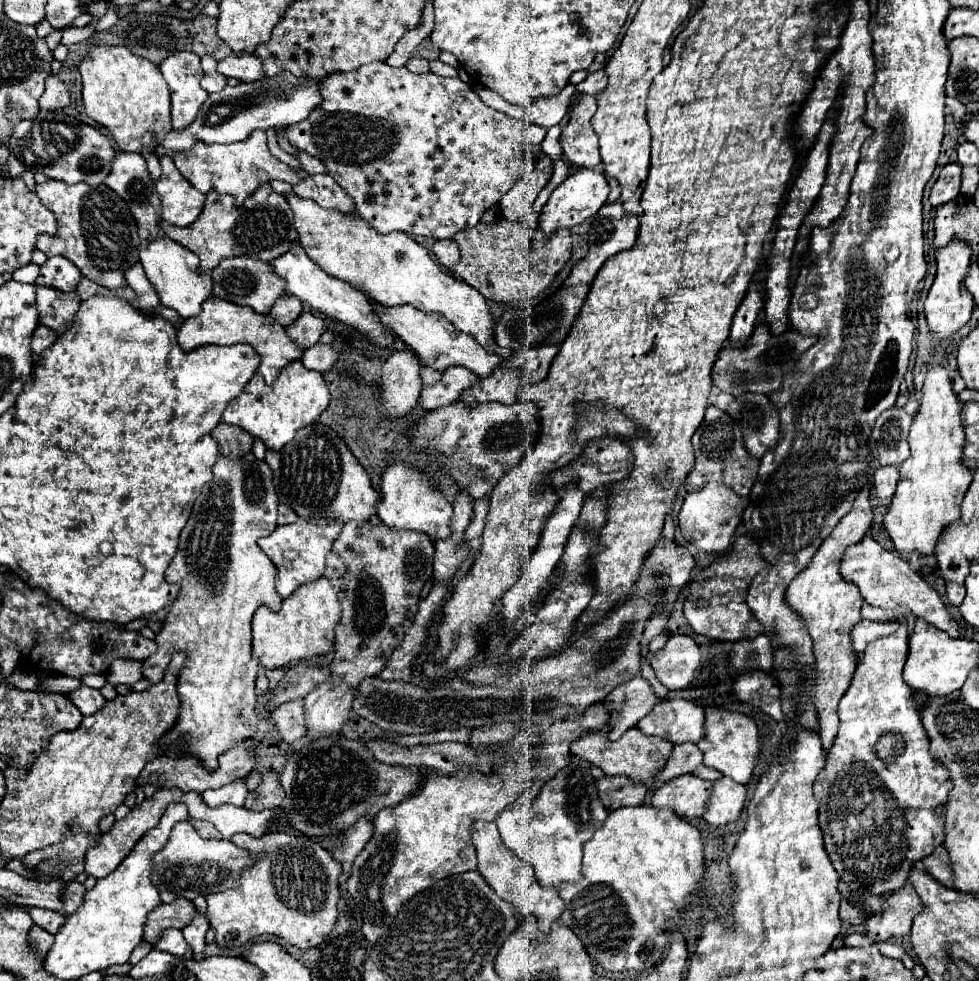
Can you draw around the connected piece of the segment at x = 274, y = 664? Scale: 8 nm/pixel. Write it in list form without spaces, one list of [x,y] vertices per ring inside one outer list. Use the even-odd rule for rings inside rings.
[[[319,578],[319,582],[309,582],[307,586],[295,590],[287,602],[283,602],[279,612],[271,612],[265,606],[261,606],[255,616],[253,616],[253,658],[259,660],[259,666],[265,670],[275,670],[275,668],[287,668],[293,666],[301,660],[313,658],[313,656],[323,656],[333,650],[333,638],[335,638],[335,626],[341,622],[341,606],[335,590],[331,590],[327,578]]]

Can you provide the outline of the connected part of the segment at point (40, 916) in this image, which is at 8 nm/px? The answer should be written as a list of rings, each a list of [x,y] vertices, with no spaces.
[[[29,908],[29,914],[37,926],[41,926],[43,930],[47,930],[51,934],[55,934],[65,924],[65,918],[59,912],[51,912],[51,910],[43,910],[43,908]]]

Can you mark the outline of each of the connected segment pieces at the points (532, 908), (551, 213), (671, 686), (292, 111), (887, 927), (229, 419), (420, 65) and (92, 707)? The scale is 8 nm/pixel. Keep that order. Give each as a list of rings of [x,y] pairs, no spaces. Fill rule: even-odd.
[[[481,820],[475,822],[471,838],[473,838],[475,850],[477,850],[477,870],[485,878],[485,882],[495,890],[497,896],[511,902],[521,916],[537,916],[541,920],[543,934],[547,934],[551,930],[551,924],[559,920],[559,916],[565,908],[559,892],[557,890],[543,890],[543,886],[539,886],[537,876],[535,876],[535,868],[531,866],[531,862],[521,860],[515,852],[511,852],[503,844],[495,822],[481,822]]]
[[[581,168],[573,176],[569,176],[561,186],[557,186],[553,190],[553,194],[549,196],[545,208],[543,208],[541,216],[539,216],[539,228],[545,234],[551,234],[557,228],[579,226],[589,216],[595,216],[599,212],[599,208],[607,202],[607,196],[609,196],[609,184],[607,184],[605,174],[601,174],[595,168]]]
[[[671,636],[661,650],[647,652],[645,660],[667,690],[683,690],[693,680],[701,652],[691,636]]]
[[[289,72],[275,78],[261,78],[251,84],[237,84],[225,86],[223,92],[209,94],[205,104],[201,106],[195,122],[185,130],[171,130],[163,140],[161,146],[173,152],[187,152],[193,148],[195,142],[203,144],[231,144],[251,136],[253,130],[269,130],[281,128],[301,122],[309,116],[309,112],[321,102],[319,82],[305,82],[297,80]]]
[[[907,882],[899,892],[891,894],[881,912],[875,912],[869,920],[869,932],[867,936],[873,942],[885,942],[893,936],[905,936],[911,930],[915,914],[923,912],[921,898],[917,896],[915,888],[911,882]]]
[[[299,360],[289,364],[279,378],[267,386],[263,376],[256,372],[247,382],[243,394],[231,400],[223,412],[223,422],[231,426],[239,426],[249,432],[253,438],[259,438],[269,450],[279,452],[287,442],[293,440],[299,428],[317,422],[321,412],[329,404],[329,388],[319,372],[307,370]]]
[[[411,58],[405,64],[405,68],[409,72],[413,72],[413,74],[427,74],[429,72],[429,60],[425,60],[425,58]]]
[[[81,686],[79,690],[71,692],[69,700],[79,708],[79,712],[83,716],[95,714],[105,704],[105,698],[101,696],[101,692],[95,690],[95,688],[87,688],[87,686]]]

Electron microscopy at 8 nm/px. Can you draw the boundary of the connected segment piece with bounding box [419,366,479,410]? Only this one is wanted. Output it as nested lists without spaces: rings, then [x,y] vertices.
[[[449,366],[443,370],[441,380],[431,386],[423,386],[419,394],[419,404],[425,410],[435,410],[461,400],[461,394],[479,384],[479,376],[465,366]]]

